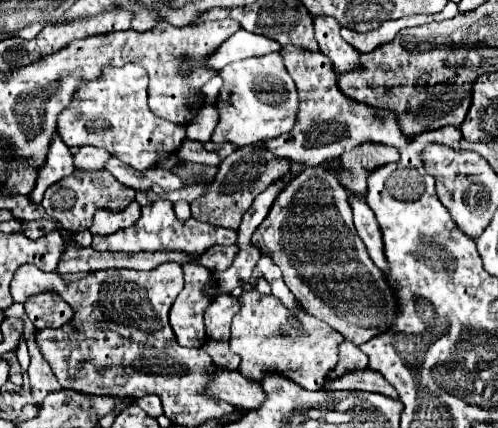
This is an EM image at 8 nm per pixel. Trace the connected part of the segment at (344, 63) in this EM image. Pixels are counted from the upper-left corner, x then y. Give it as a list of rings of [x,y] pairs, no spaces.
[[[313,17],[315,19],[315,37],[319,43],[319,51],[329,57],[335,73],[353,71],[361,65],[359,51],[347,45],[339,35],[339,23],[331,21],[331,17]]]

